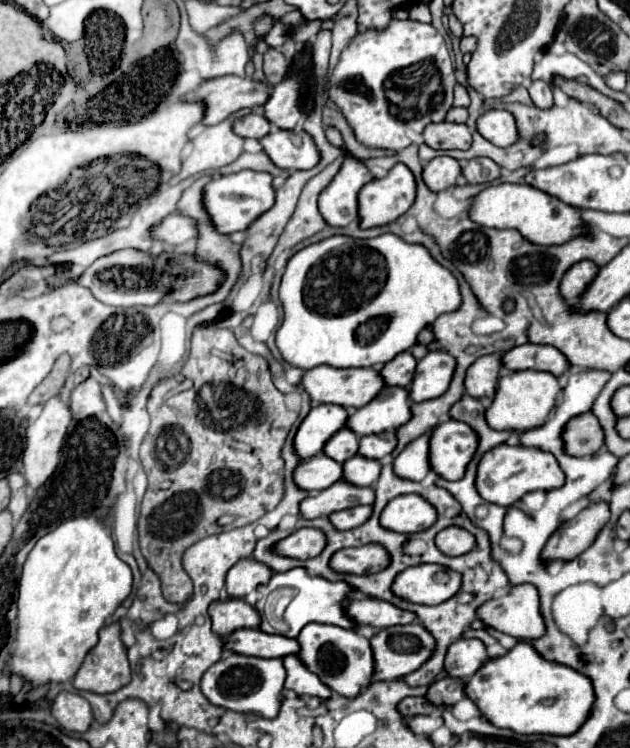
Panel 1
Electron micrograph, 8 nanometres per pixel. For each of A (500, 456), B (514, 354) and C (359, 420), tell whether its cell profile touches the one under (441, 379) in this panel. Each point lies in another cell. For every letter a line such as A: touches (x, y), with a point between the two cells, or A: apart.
A: apart
B: apart
C: touches (408, 395)

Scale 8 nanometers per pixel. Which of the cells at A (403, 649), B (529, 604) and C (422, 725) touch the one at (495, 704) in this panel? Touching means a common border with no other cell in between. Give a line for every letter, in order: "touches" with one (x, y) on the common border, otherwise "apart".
A: apart
B: touches (524, 640)
C: apart

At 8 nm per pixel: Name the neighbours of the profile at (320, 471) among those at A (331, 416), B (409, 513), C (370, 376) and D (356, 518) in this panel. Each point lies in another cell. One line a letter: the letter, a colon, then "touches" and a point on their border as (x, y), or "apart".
A: touches (311, 456)
B: apart
C: apart
D: apart

